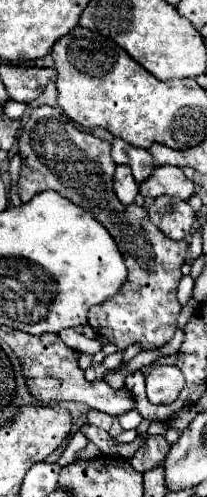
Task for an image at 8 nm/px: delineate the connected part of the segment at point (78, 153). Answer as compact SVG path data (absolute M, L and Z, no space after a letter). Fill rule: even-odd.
M36 108L20 132L18 146L22 156L18 180L20 200L28 202L34 194L44 190L58 192L104 224L124 256L128 268L126 282L110 300L90 310L90 326L120 350L126 350L136 342L142 344L144 350L154 350L170 342L176 332L176 318L182 310L176 298L176 288L182 278L180 268L184 264L188 244L184 240L168 240L148 220L146 208L136 204L120 204L112 190L112 178L116 170L116 164L110 156L112 146L88 132L74 128L70 118L60 108Z

